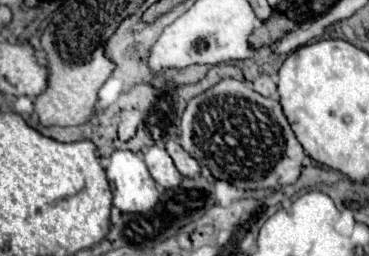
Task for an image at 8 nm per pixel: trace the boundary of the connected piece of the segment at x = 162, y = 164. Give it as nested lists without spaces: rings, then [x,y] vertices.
[[[150,146],[144,150],[142,154],[152,178],[162,186],[162,188],[176,188],[182,180],[180,172],[176,170],[172,158],[168,156],[168,152],[164,148],[158,146]]]

